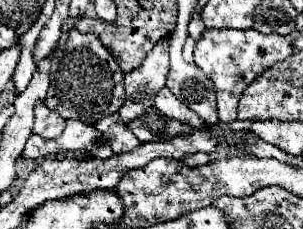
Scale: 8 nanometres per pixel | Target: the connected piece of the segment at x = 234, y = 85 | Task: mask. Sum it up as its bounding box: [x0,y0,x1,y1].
[195,29,285,123]

